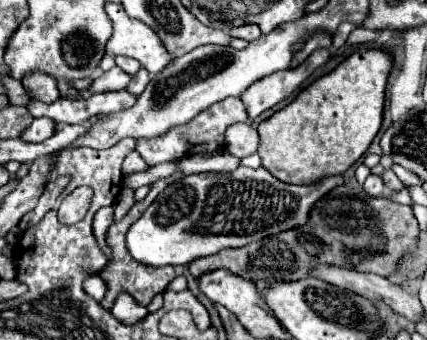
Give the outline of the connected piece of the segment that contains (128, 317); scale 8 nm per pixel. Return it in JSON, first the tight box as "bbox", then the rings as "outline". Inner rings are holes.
{"bbox":[112,292,148,324],"outline":[[[120,292],[112,306],[112,314],[118,316],[118,320],[124,324],[136,324],[136,320],[142,320],[142,316],[146,316],[148,310],[146,310],[146,306],[134,302],[134,298],[130,298],[130,294]]]}

